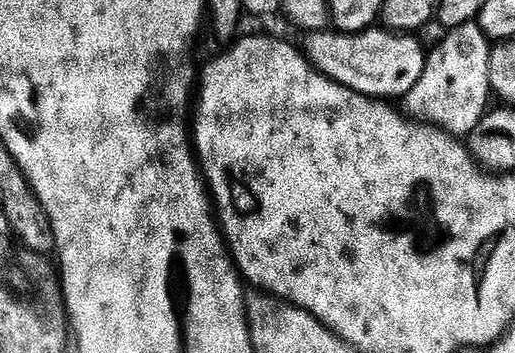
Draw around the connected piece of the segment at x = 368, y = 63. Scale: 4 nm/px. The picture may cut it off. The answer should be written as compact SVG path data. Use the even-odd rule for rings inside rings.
M371 27L362 33L337 31L307 32L304 56L319 73L366 97L379 99L405 98L416 87L428 56L421 41L414 35Z

